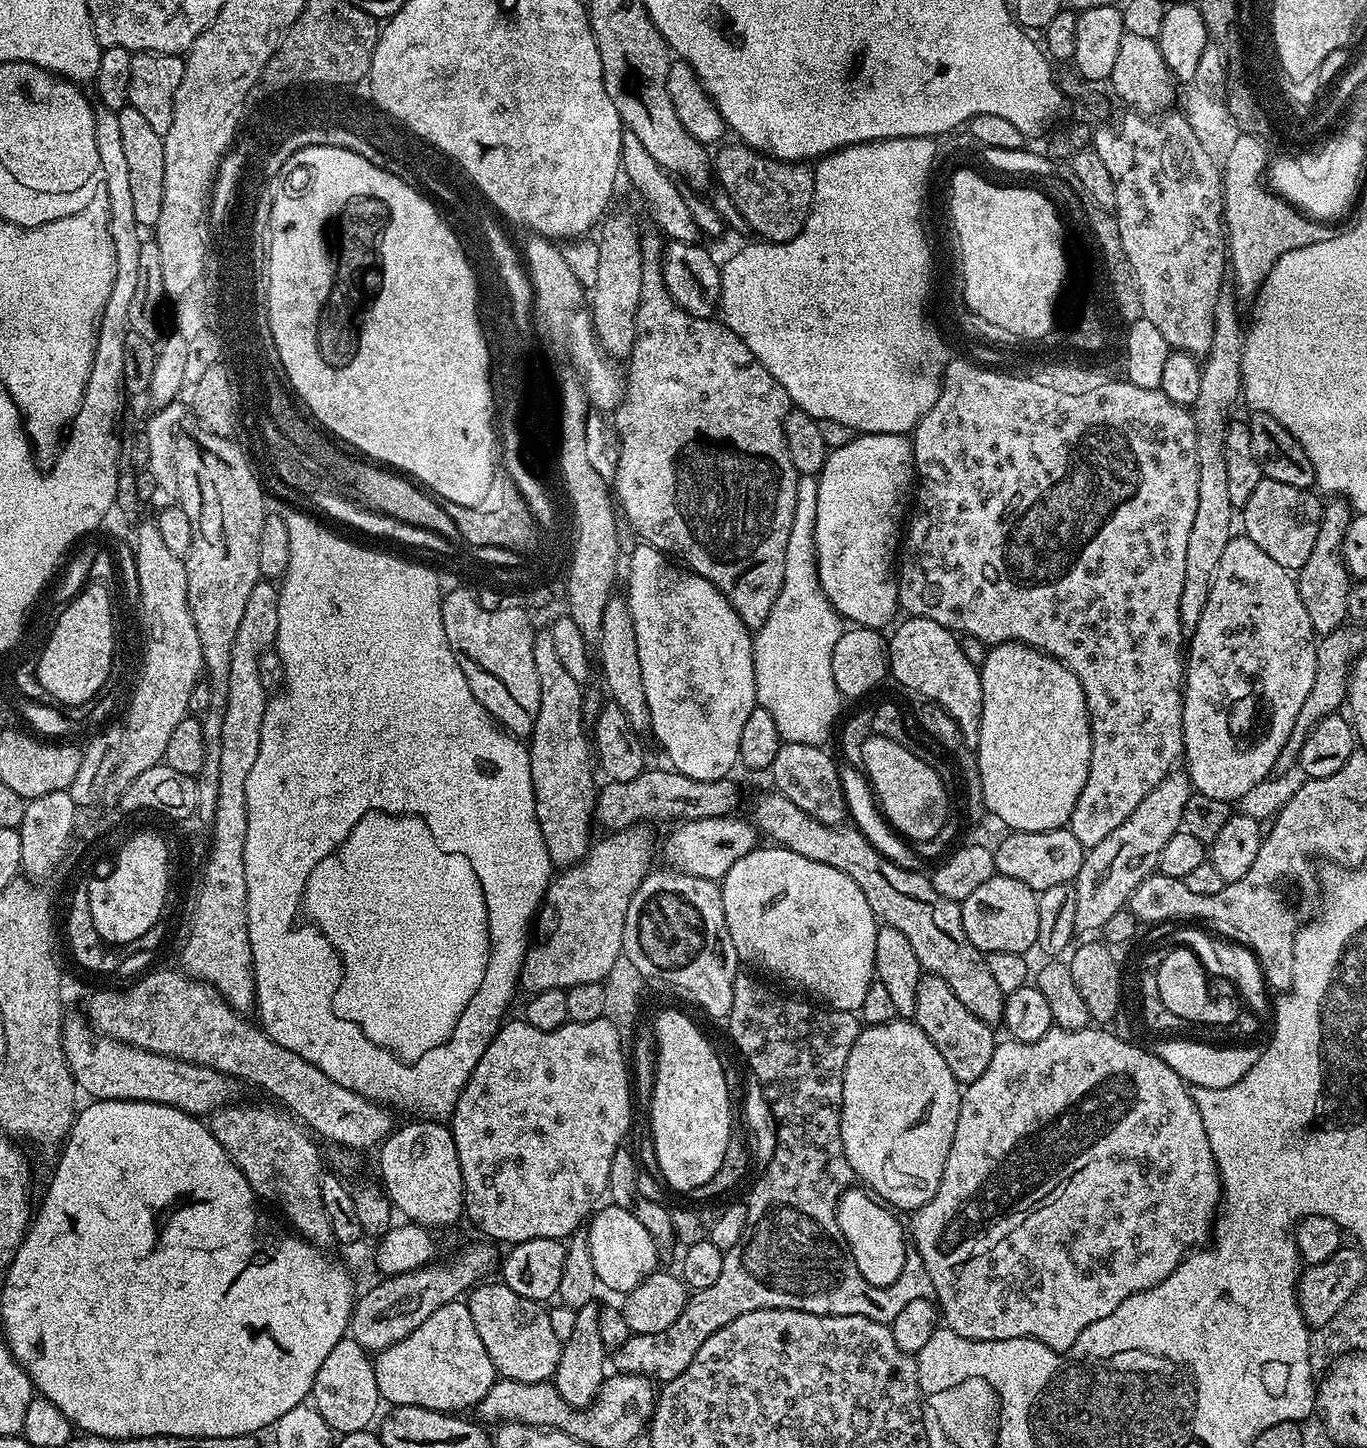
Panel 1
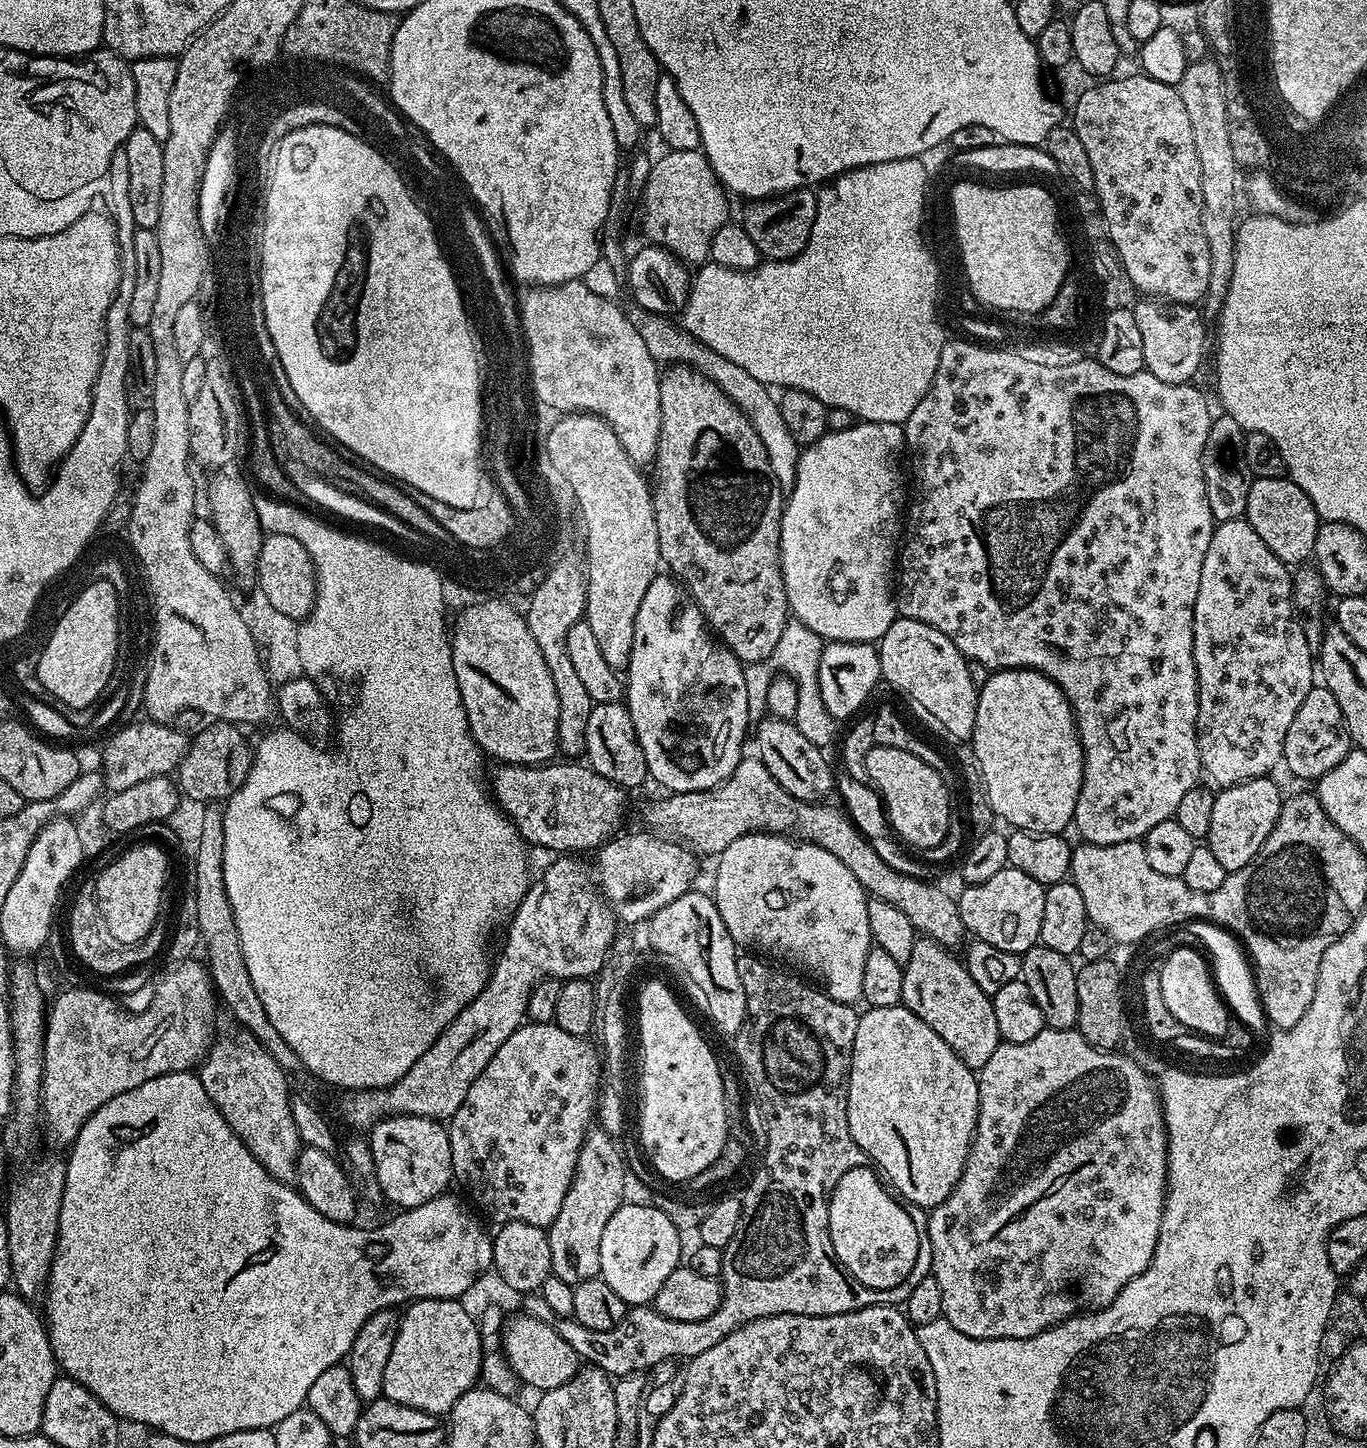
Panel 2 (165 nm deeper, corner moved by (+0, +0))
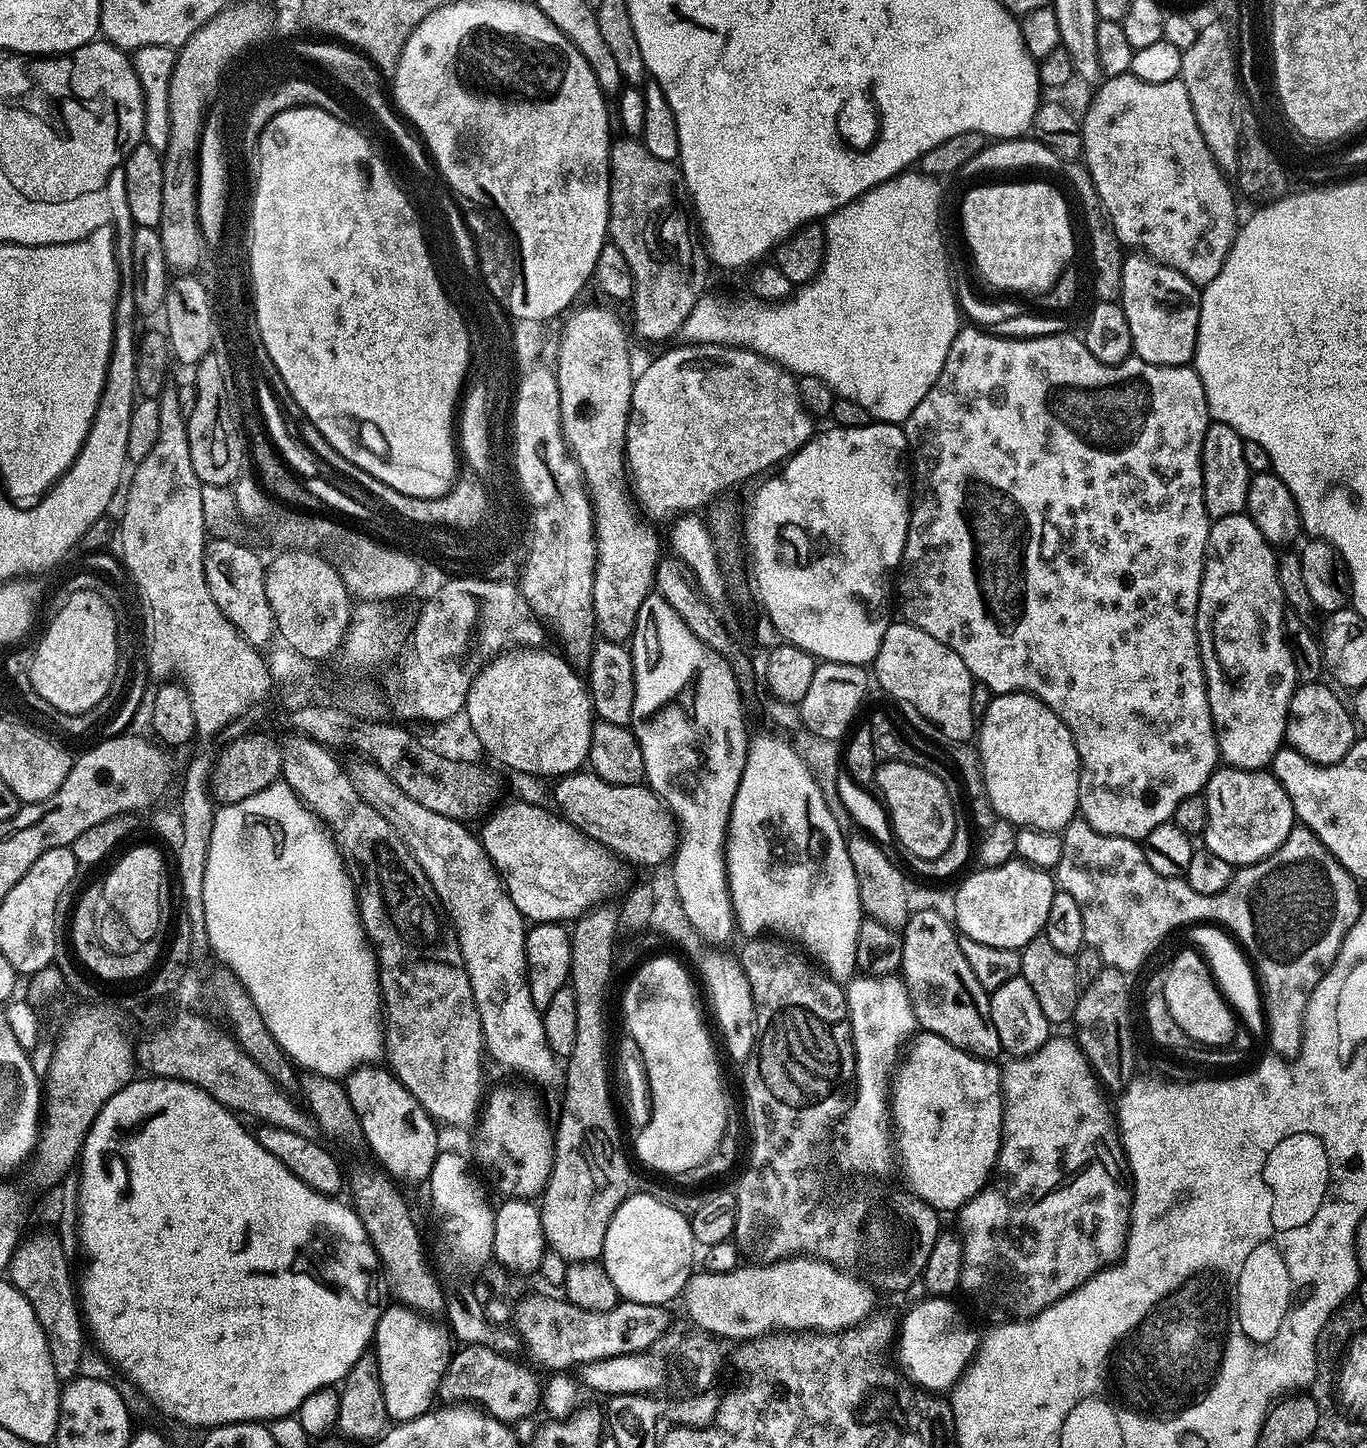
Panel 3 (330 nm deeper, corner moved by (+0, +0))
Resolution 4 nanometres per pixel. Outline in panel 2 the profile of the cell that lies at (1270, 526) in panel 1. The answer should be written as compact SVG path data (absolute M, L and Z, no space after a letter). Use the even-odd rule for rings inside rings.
M1255 477L1247 492L1247 510L1244 516L1248 524L1254 526L1255 533L1262 542L1284 564L1298 566L1313 557L1320 519L1306 492L1289 477Z

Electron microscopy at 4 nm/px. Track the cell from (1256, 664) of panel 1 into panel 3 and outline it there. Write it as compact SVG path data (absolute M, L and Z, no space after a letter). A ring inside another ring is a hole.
M1247 514L1227 516L1221 520L1211 521L1208 530L1208 553L1204 555L1204 577L1200 587L1198 610L1196 611L1196 629L1198 630L1198 642L1200 643L1200 656L1204 659L1204 677L1208 682L1208 701L1210 702L1212 721L1216 727L1216 741L1220 747L1220 760L1225 765L1233 768L1264 770L1271 765L1274 754L1285 743L1288 707L1290 706L1292 693L1298 687L1296 667L1292 661L1292 649L1288 647L1288 641L1284 634L1286 601L1278 578L1278 566L1276 565L1278 556L1275 551L1273 553L1272 551L1274 551L1273 545L1268 542Z

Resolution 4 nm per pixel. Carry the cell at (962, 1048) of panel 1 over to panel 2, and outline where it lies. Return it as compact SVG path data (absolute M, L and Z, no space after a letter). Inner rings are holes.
M920 938L917 939L914 950L910 950L910 958L908 963L903 965L903 969L903 1007L908 1008L918 1018L922 1018L922 1022L926 1022L926 1026L930 1026L930 1030L934 1030L934 1034L938 1034L938 1038L942 1038L942 1042L946 1042L946 1046L950 1046L950 1050L954 1050L954 1054L958 1054L958 1058L962 1058L962 1062L966 1062L968 1068L979 1070L982 1066L986 1066L990 1054L994 1054L996 1047L1002 1043L1000 1031L998 1022L994 1019L992 997L978 987L978 982L974 982L974 978L970 978L963 959L938 942Z

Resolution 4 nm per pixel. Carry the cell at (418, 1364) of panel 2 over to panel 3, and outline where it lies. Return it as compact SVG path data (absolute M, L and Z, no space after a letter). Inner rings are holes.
M391 1306L379 1313L374 1333L374 1355L378 1362L382 1398L386 1398L388 1419L392 1422L413 1420L433 1407L442 1374L450 1359L450 1336L434 1328L431 1321L403 1306Z

